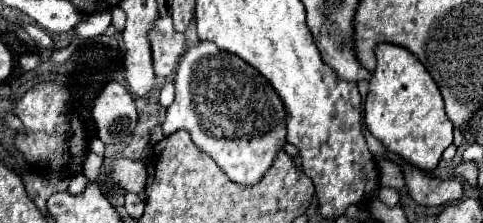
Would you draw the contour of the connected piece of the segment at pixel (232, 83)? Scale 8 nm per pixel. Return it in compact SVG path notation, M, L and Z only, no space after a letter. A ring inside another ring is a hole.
M201 41L197 47L187 49L187 53L183 55L175 75L175 87L177 95L173 105L167 109L167 119L163 123L165 135L171 135L179 129L187 129L191 133L193 143L203 153L207 153L233 183L241 187L257 185L263 179L265 171L269 171L269 167L273 165L277 153L287 143L287 111L273 85L261 73L253 71L253 67L243 59L217 49L215 43Z

